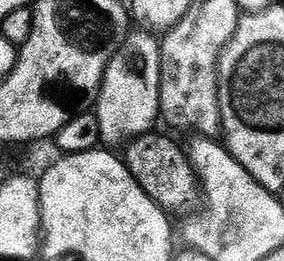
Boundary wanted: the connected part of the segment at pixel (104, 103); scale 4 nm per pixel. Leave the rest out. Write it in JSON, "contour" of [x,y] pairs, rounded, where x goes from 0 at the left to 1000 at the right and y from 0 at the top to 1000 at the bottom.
{"contour":[[[493,126],[507,134],[465,134],[440,165],[412,176],[394,230],[366,272],[366,307],[352,330],[352,364],[331,398],[331,437],[345,448],[345,494],[352,498],[352,544],[370,567],[423,571],[482,533],[493,517],[525,513],[549,471],[549,452],[567,452],[563,406],[563,184],[567,153],[535,126]]]}

